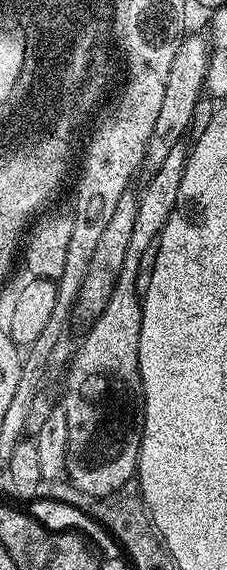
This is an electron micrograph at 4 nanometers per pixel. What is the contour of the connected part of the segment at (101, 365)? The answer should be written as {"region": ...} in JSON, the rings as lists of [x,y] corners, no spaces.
{"region":[[[177,146],[166,154],[162,166],[147,177],[148,185],[139,189],[138,214],[120,277],[116,279],[106,310],[91,321],[88,333],[68,370],[68,389],[64,392],[63,419],[68,421],[67,479],[80,492],[91,498],[108,496],[135,477],[142,431],[142,378],[138,366],[138,342],[142,334],[141,293],[136,287],[142,254],[157,243],[174,206],[178,202],[178,186],[186,170],[189,149]]]}

